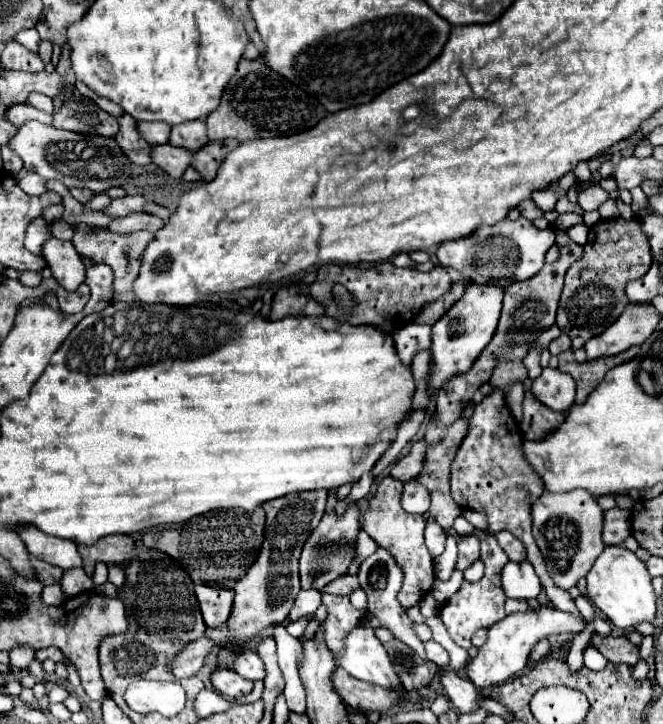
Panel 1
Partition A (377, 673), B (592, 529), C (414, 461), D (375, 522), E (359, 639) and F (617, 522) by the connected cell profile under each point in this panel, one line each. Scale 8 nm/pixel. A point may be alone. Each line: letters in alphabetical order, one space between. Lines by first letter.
A E
B
C
D
F

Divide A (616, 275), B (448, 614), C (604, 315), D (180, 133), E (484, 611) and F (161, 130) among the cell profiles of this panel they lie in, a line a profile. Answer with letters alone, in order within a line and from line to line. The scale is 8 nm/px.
A C
B E
D
F

